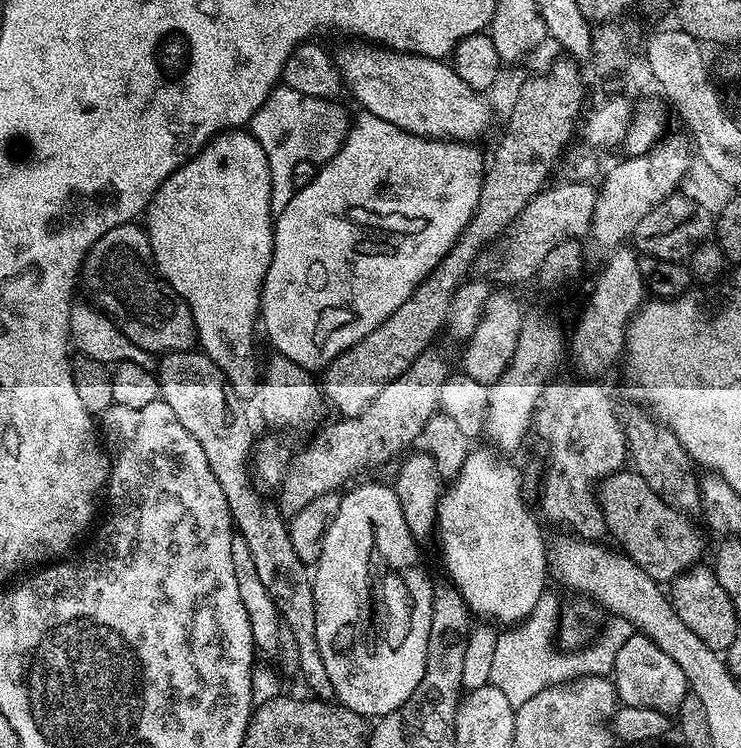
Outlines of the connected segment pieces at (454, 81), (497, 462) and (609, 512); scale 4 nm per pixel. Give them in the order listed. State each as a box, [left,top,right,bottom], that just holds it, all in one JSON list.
[[334,42,488,142],[436,448,550,626],[598,470,705,582]]

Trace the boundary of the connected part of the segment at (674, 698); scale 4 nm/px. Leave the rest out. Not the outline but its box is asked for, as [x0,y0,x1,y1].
[611,634,690,714]

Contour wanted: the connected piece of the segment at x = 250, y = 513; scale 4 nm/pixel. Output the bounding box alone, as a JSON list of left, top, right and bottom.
[158,350,336,702]

